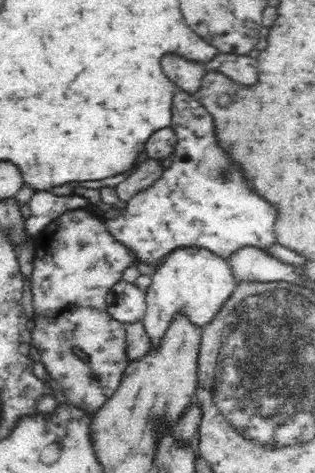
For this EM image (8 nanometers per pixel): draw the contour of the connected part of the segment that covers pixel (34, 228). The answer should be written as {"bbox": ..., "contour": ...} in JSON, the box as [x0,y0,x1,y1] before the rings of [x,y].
{"bbox":[23,191,91,236],"contour":[[[36,191],[31,198],[29,205],[32,215],[25,220],[23,230],[32,236],[67,211],[85,209],[91,205],[88,198],[76,194],[57,196],[48,191]]]}

